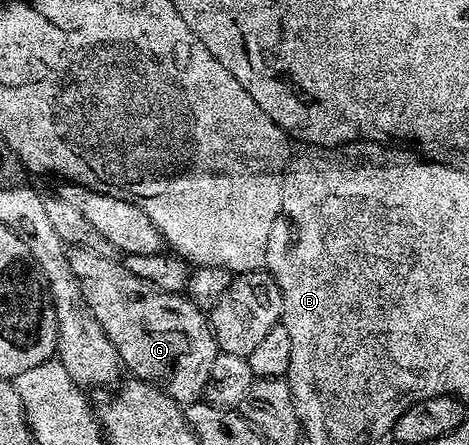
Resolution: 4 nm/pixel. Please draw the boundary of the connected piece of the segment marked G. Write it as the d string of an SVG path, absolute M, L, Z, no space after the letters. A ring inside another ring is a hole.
M71 249L73 275L83 288L89 311L117 347L132 378L155 385L180 407L204 400L220 347L211 330L211 319L182 293L166 293L137 279L126 264L101 259L93 251Z

